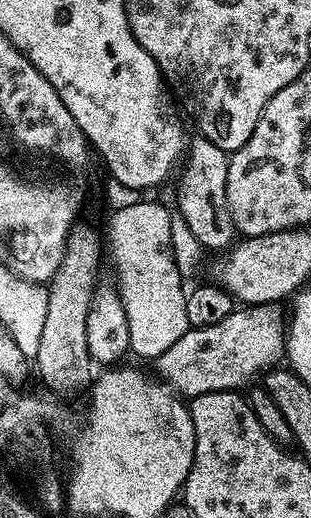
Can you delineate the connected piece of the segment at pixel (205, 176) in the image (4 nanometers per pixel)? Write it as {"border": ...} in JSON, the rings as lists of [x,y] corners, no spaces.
{"border":[[[198,135],[197,141],[190,143],[187,157],[183,162],[181,182],[177,186],[176,211],[186,219],[187,225],[205,250],[211,248],[228,249],[238,235],[237,224],[227,202],[227,170],[230,153],[219,150],[215,142]]]}

